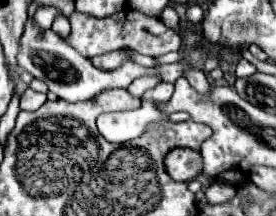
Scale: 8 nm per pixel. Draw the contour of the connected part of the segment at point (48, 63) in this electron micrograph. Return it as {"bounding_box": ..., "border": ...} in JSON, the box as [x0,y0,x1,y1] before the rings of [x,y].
{"bounding_box":[17,16,189,102],"border":[[[29,16],[25,24],[25,32],[21,34],[21,52],[17,54],[17,64],[21,64],[21,68],[25,68],[35,78],[41,78],[51,92],[55,92],[59,98],[67,102],[91,100],[99,92],[111,90],[111,88],[127,88],[135,78],[145,74],[161,74],[165,82],[175,82],[179,76],[183,76],[181,70],[189,66],[187,62],[175,62],[175,64],[163,64],[157,68],[143,68],[139,64],[125,62],[121,64],[121,68],[101,70],[101,68],[95,68],[89,58],[69,48],[69,44],[65,44],[65,40],[59,34],[55,34],[53,30],[41,30],[39,26],[35,26],[33,16]]]}

